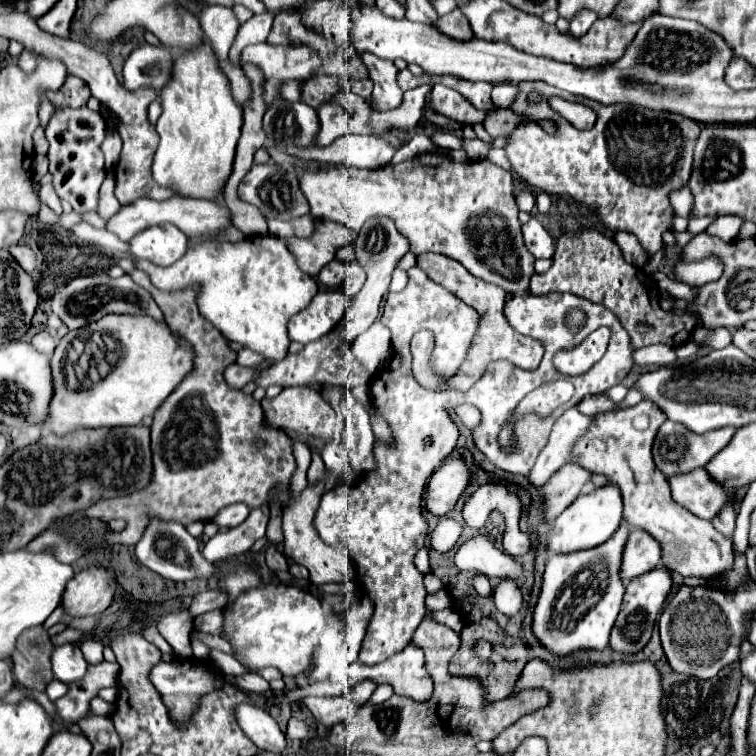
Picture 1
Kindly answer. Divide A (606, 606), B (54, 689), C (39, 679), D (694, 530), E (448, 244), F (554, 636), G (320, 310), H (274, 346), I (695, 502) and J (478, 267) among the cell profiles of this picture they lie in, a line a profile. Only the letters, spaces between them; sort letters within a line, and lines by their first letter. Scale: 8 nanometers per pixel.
A F
B
C
D
E J
G
H
I

